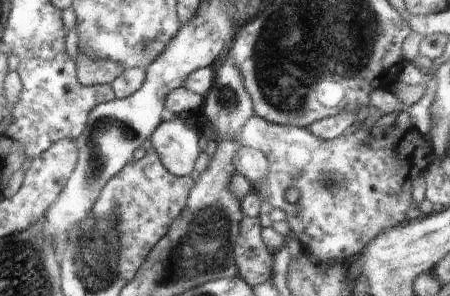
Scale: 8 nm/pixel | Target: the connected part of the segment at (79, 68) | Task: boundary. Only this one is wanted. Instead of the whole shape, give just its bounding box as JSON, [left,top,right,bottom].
[75,51,124,85]

